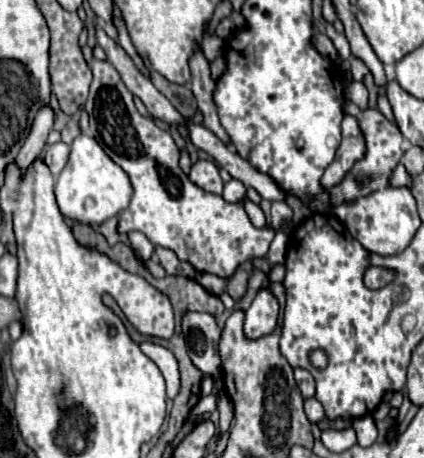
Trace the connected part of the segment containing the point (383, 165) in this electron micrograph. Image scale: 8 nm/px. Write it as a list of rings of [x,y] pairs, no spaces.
[[[364,109],[360,115],[358,115],[358,123],[360,123],[360,133],[364,137],[364,143],[366,143],[366,153],[362,159],[358,159],[352,169],[344,175],[344,179],[330,187],[330,189],[324,189],[328,193],[328,199],[330,199],[330,207],[338,207],[342,203],[354,203],[356,199],[360,197],[366,197],[374,191],[380,191],[380,189],[386,189],[390,185],[390,177],[396,169],[396,165],[400,163],[404,151],[402,151],[402,133],[400,129],[396,127],[396,123],[388,121],[378,109]]]

